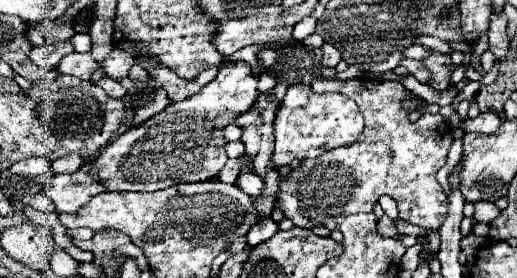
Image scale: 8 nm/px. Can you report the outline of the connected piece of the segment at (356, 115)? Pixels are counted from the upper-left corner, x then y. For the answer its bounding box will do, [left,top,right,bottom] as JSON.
[272,84,364,170]

